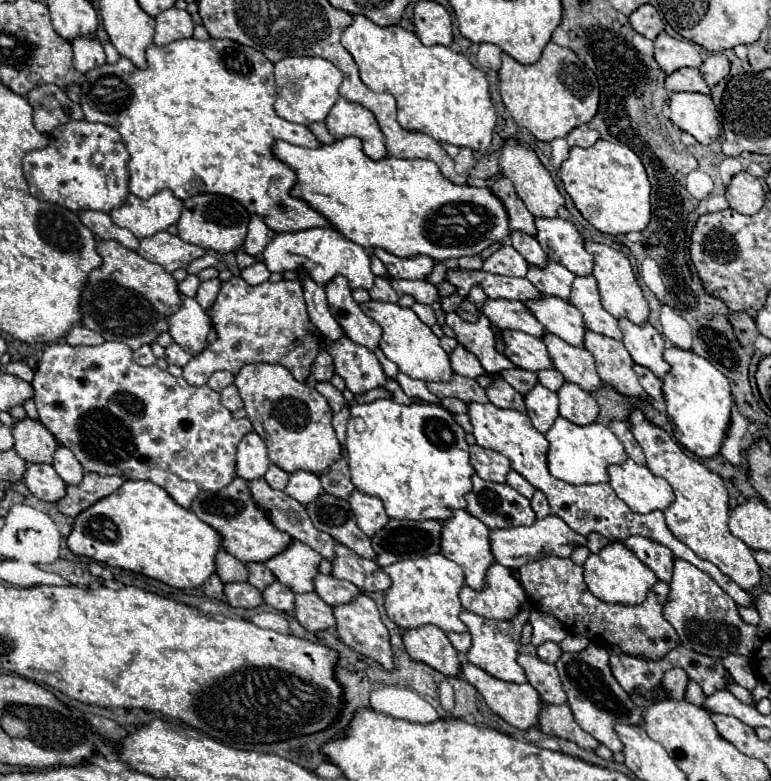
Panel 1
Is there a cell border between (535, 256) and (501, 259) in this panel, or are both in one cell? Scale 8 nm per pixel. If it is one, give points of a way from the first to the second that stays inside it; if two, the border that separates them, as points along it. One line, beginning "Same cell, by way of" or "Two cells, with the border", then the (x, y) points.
Two cells, with the border (508, 242), (511, 243), (511, 245), (524, 257), (524, 260), (526, 260), (529, 266)

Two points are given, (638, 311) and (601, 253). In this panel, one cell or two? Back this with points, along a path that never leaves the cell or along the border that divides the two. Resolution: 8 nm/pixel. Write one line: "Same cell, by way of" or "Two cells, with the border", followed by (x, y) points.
Same cell, by way of (624, 281)

